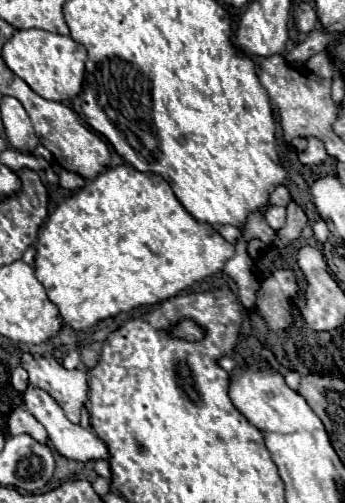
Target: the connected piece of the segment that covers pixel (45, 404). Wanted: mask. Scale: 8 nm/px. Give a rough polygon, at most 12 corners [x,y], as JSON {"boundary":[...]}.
{"boundary":[[45,391],[23,401],[63,457],[107,459],[105,443],[71,423]]}

